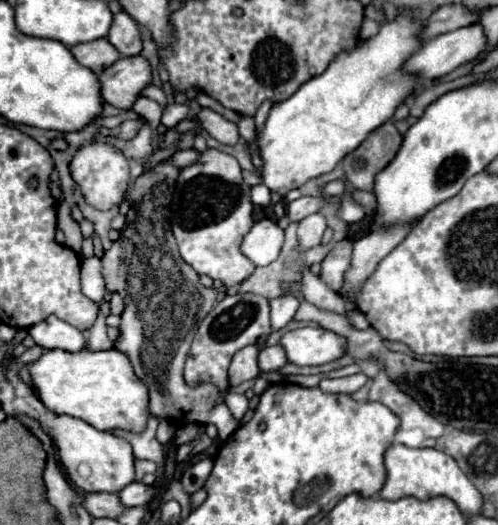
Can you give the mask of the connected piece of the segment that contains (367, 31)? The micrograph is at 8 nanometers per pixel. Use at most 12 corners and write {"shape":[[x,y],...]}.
{"shape":[[365,17],[361,39],[377,35],[381,23]]}

